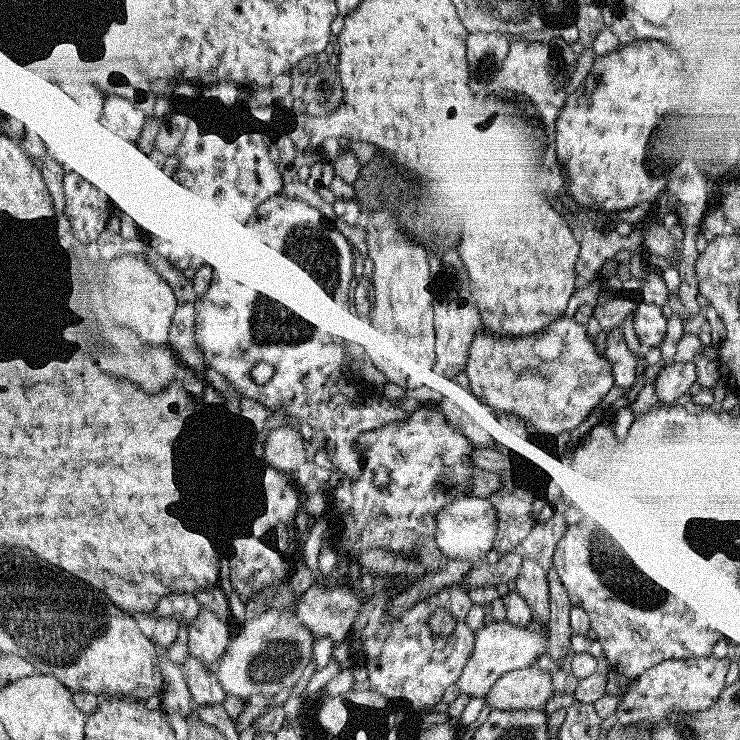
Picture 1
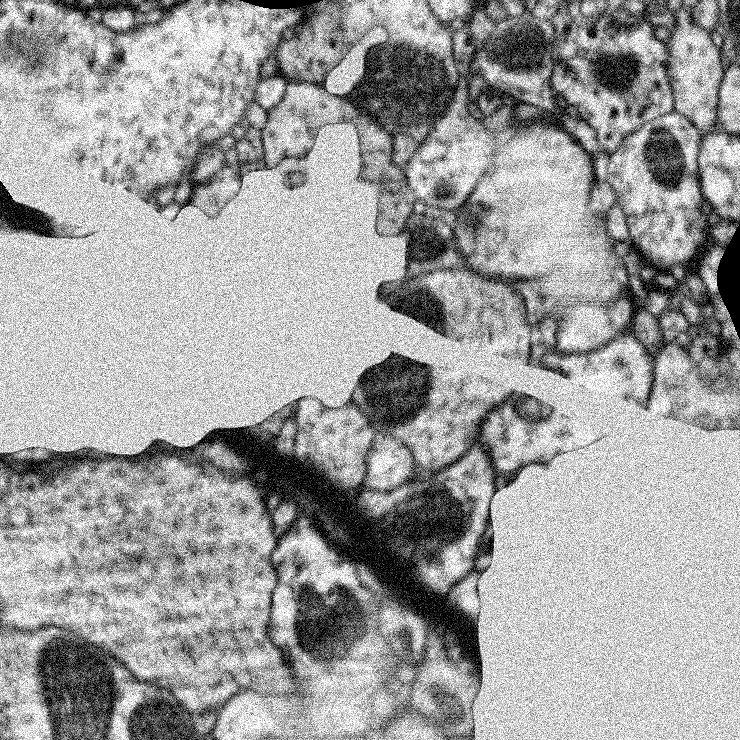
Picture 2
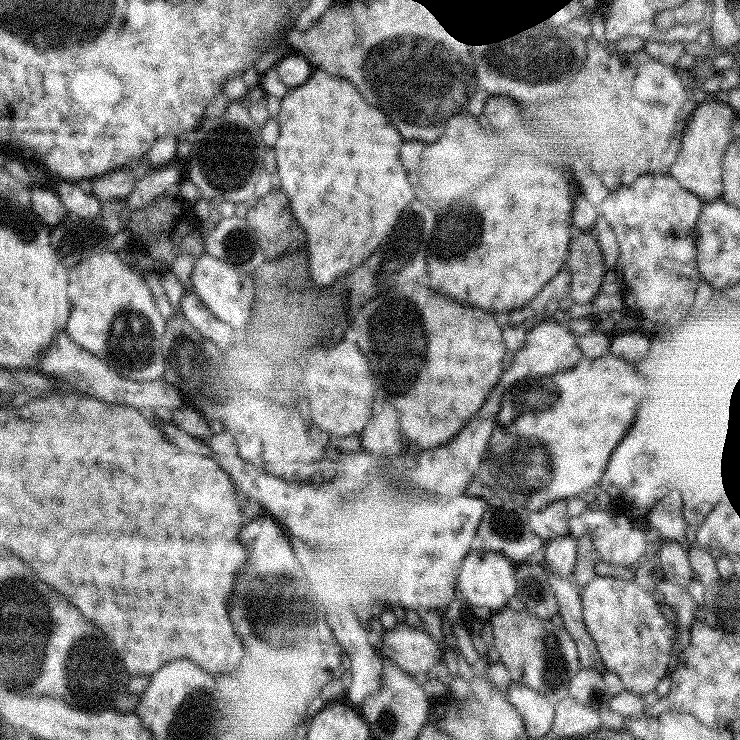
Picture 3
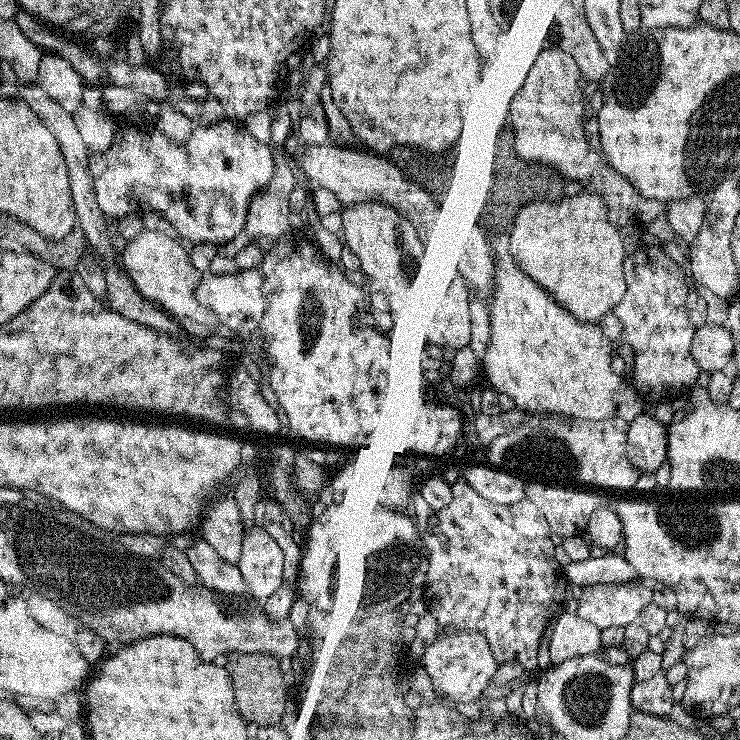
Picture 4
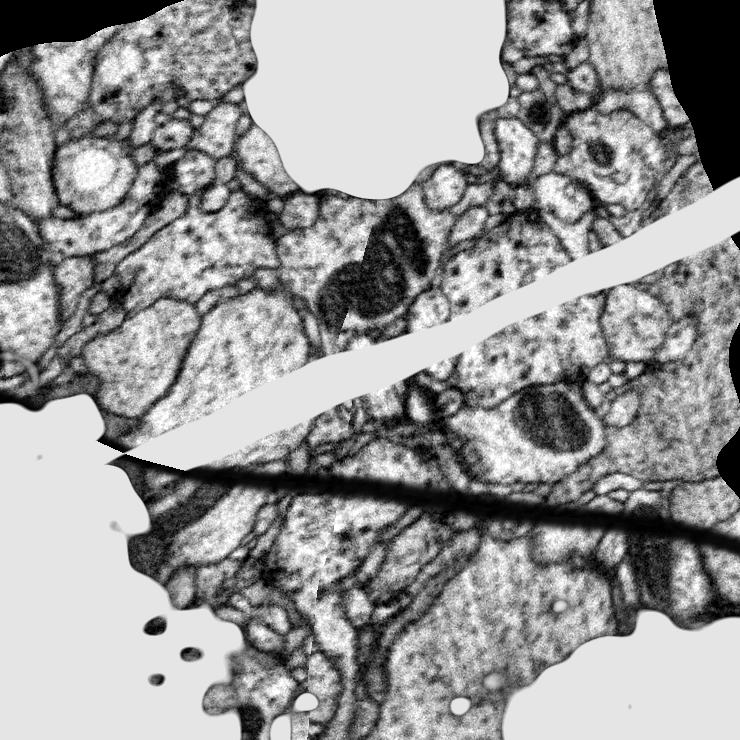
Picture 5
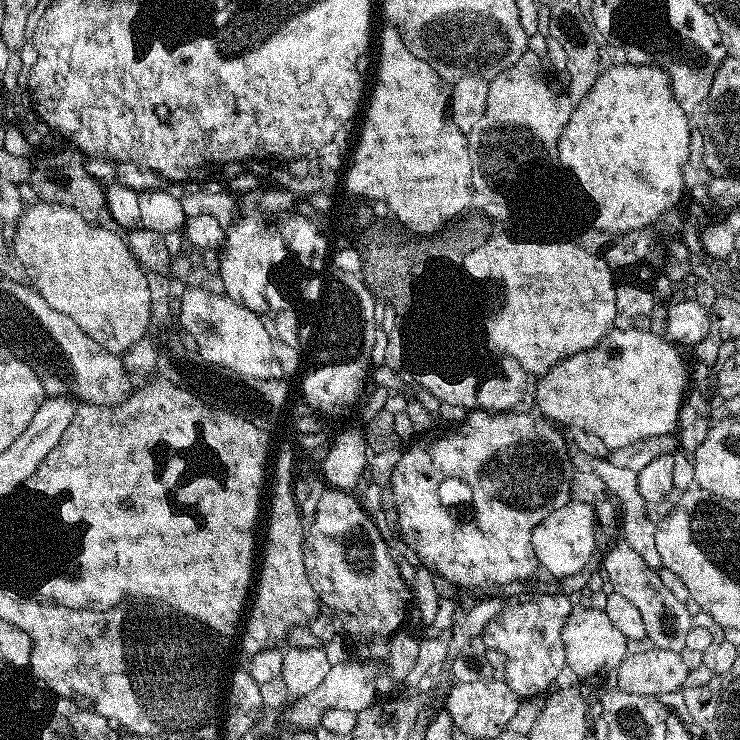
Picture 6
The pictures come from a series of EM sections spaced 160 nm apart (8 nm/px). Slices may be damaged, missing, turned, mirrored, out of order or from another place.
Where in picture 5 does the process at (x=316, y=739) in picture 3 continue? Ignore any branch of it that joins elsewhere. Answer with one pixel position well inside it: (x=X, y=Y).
(x=634, y=324)

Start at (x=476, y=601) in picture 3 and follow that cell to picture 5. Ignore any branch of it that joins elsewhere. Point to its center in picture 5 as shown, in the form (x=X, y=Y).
(x=428, y=318)

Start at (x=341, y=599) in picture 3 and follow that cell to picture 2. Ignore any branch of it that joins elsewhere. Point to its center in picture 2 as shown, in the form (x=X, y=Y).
(x=410, y=639)

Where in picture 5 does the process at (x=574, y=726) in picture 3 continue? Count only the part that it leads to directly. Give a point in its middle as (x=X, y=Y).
(x=569, y=198)

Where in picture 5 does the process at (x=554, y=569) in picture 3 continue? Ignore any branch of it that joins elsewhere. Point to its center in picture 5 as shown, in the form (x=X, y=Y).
(x=301, y=209)

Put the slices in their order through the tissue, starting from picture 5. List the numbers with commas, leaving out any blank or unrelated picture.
5, 4, 1, 6, 2, 3

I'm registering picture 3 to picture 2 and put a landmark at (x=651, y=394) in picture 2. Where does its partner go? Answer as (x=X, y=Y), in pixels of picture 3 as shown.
(x=613, y=432)

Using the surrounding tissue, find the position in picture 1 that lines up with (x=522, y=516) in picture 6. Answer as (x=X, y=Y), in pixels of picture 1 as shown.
(x=444, y=504)

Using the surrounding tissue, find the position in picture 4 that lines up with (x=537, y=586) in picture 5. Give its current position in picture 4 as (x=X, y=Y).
(x=172, y=451)

